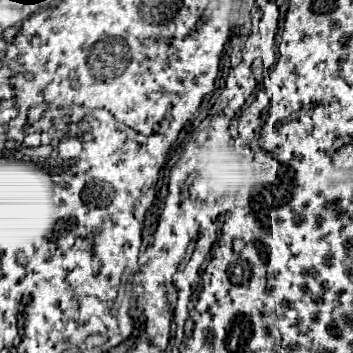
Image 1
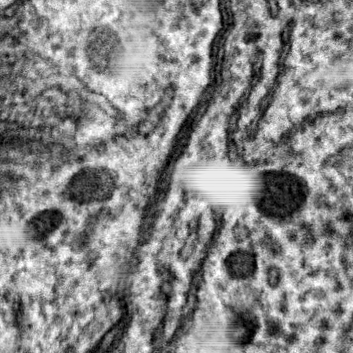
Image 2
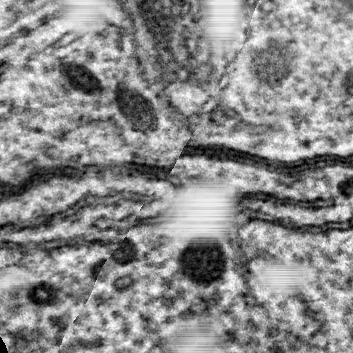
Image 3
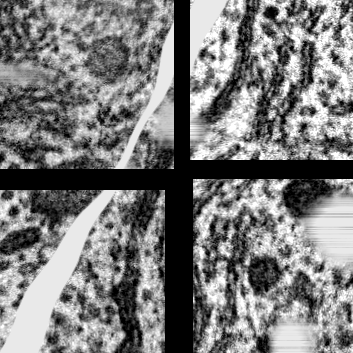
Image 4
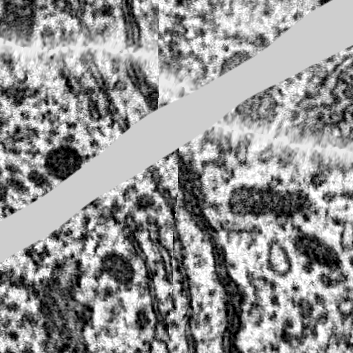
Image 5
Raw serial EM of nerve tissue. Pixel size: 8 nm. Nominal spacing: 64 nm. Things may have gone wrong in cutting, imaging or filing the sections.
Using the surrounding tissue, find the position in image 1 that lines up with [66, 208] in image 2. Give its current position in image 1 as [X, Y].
[78, 215]

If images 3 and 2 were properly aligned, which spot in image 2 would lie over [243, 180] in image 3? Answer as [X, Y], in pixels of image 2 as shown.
[214, 131]

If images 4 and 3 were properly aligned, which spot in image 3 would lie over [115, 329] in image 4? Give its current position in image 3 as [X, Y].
[16, 168]

